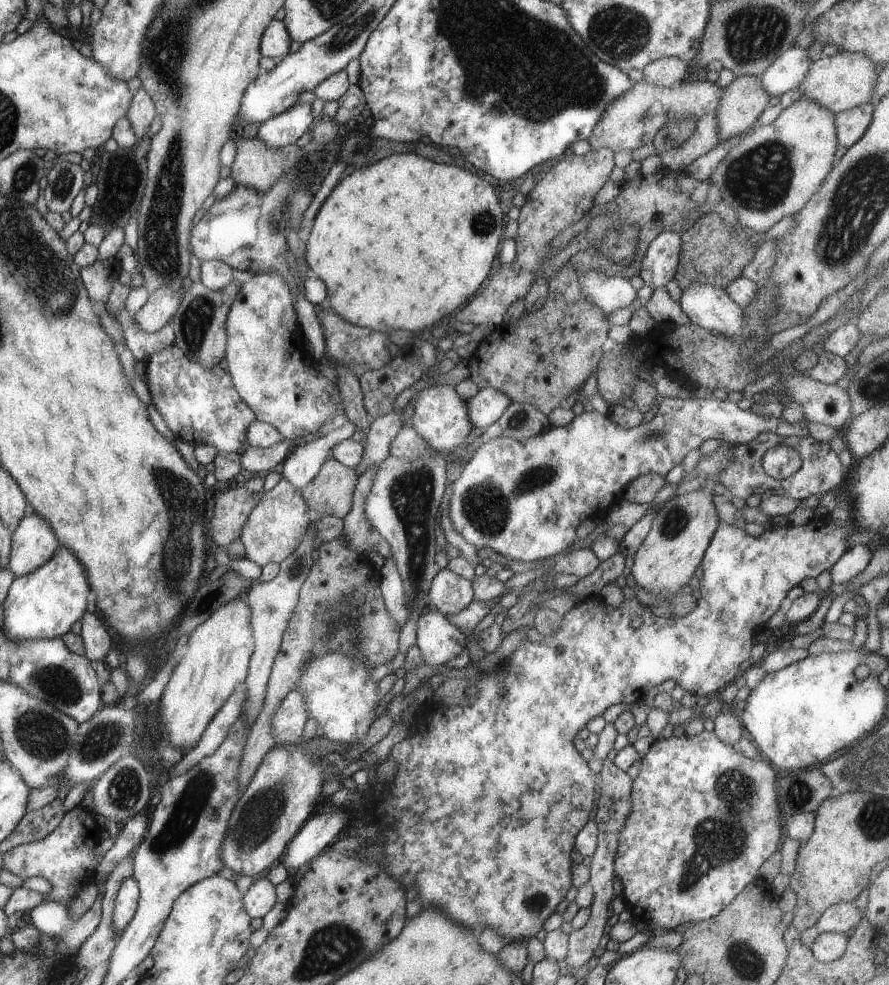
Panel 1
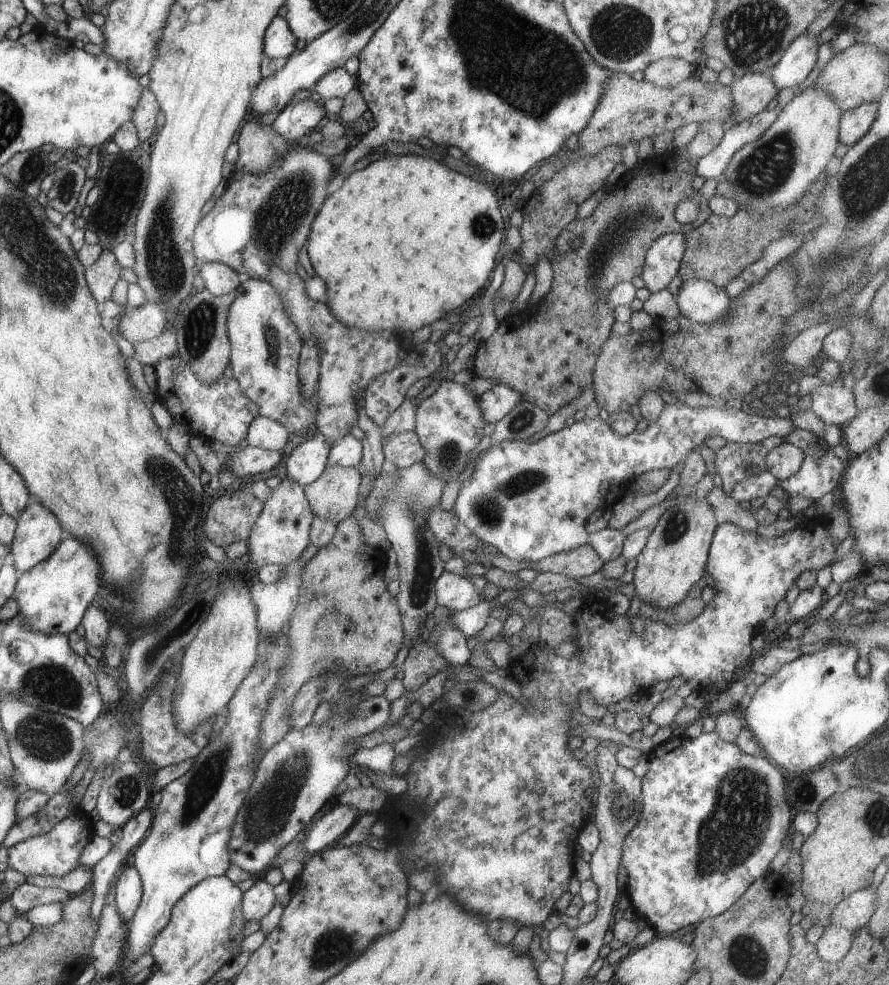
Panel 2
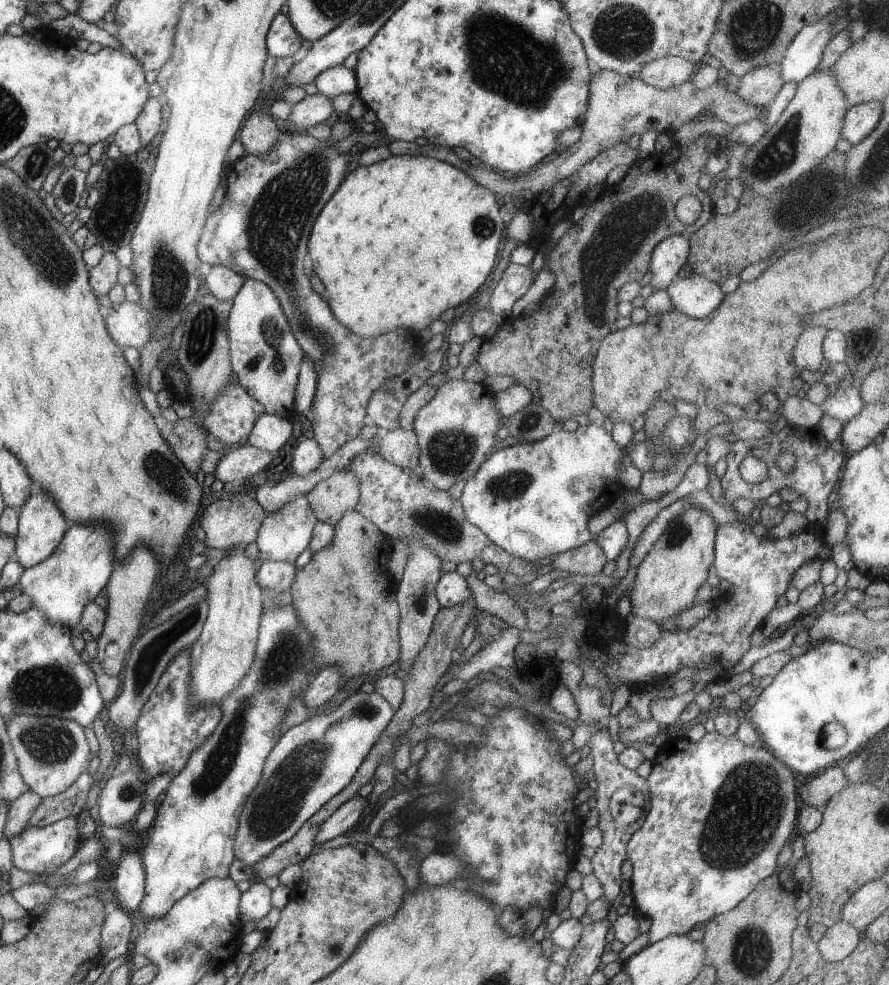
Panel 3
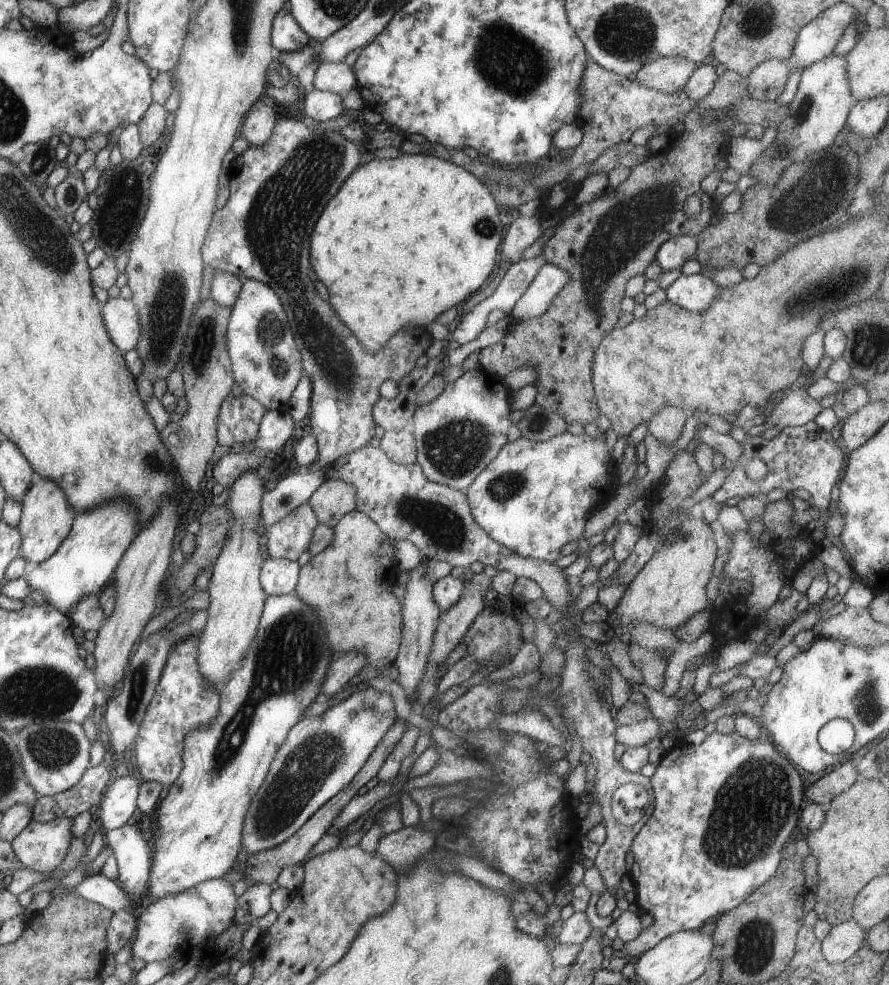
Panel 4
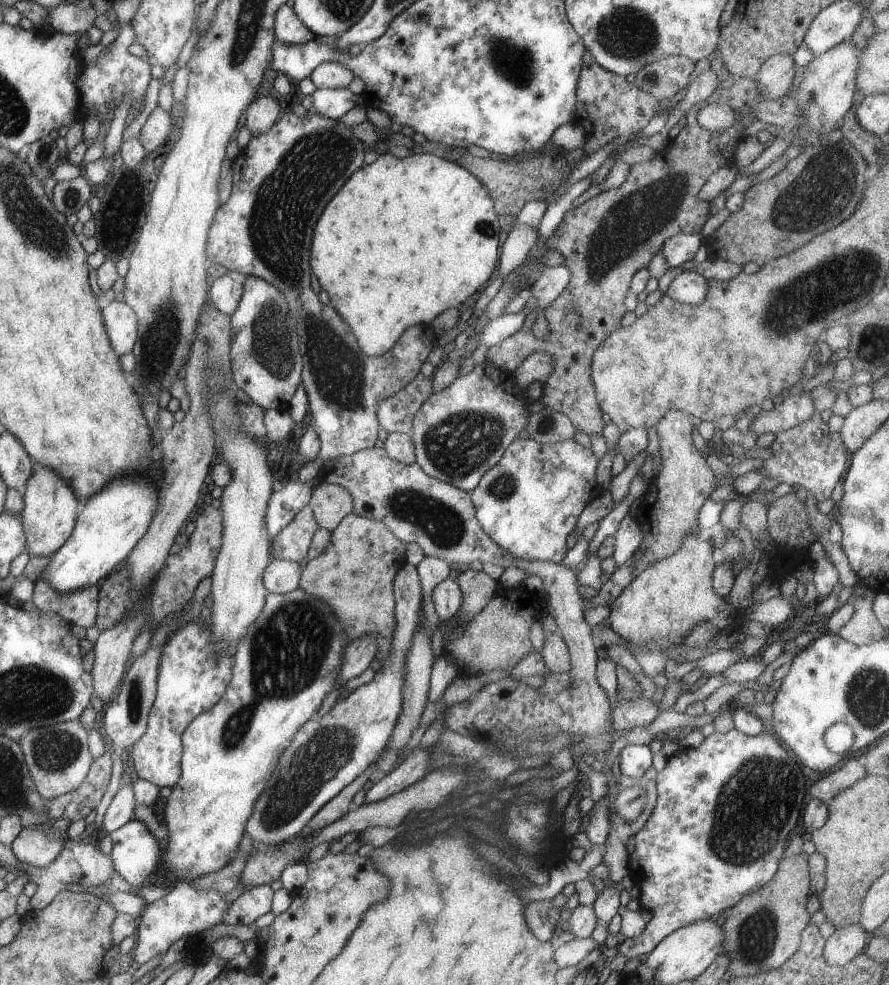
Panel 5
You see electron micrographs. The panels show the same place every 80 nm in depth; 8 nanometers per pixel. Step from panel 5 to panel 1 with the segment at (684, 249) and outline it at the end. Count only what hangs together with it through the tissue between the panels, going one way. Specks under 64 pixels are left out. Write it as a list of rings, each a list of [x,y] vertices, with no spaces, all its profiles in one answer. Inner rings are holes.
[[[664,231],[654,237],[641,264],[640,276],[646,285],[653,289],[666,287],[675,278],[681,244],[681,236],[676,231]]]

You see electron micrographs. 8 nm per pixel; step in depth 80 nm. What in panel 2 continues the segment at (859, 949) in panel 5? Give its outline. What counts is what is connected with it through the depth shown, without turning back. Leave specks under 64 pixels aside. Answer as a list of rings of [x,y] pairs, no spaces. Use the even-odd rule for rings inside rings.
[[[827,924],[815,947],[819,957],[827,963],[841,961],[851,949],[853,936],[850,929]]]

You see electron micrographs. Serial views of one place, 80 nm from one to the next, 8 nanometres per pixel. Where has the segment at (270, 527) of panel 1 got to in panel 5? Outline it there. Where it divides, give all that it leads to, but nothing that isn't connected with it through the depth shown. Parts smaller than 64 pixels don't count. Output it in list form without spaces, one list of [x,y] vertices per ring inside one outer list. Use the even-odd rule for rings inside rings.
[[[306,505],[275,537],[271,538],[271,556],[293,563],[306,558],[311,540],[319,529],[318,521],[309,505]]]

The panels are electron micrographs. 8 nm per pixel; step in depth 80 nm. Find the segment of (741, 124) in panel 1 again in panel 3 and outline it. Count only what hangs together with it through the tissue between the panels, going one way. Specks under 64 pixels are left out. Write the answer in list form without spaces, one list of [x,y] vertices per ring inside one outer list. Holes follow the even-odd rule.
[[[762,66],[740,78],[736,94],[748,104],[766,108],[771,104],[785,84],[780,76],[779,67]]]

